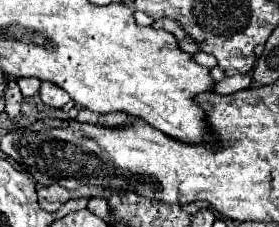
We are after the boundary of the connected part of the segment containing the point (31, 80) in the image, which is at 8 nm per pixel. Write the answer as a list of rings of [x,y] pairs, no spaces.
[[[21,77],[21,79],[17,79],[17,83],[21,87],[23,97],[35,95],[39,91],[39,85],[41,85],[41,81],[37,81],[37,77]]]

